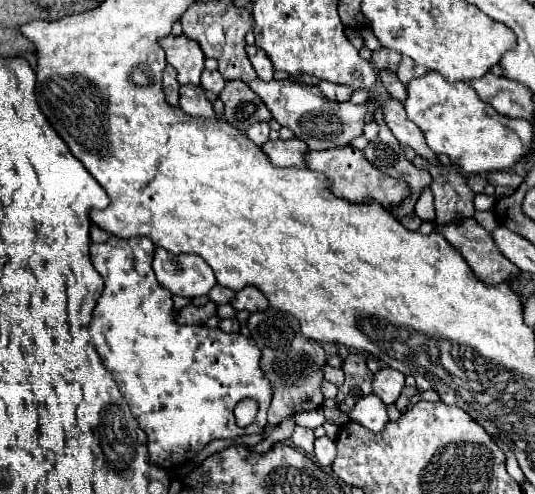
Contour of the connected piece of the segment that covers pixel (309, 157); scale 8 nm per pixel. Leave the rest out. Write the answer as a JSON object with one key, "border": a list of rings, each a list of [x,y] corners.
{"border":[[[347,145],[341,149],[329,149],[329,151],[307,151],[305,153],[305,163],[309,169],[323,173],[329,183],[331,183],[331,191],[333,195],[345,199],[345,201],[353,201],[353,203],[363,203],[367,199],[373,199],[377,203],[381,203],[383,207],[389,205],[399,205],[407,195],[409,195],[409,187],[403,181],[391,179],[389,175],[381,173],[379,169],[375,169],[363,155],[363,151]]]}

